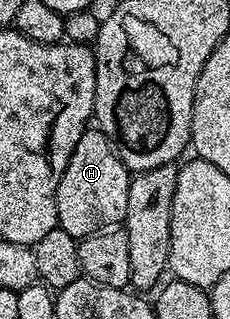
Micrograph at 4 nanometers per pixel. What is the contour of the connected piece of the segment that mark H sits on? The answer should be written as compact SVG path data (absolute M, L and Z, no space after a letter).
M98 129L84 131L57 185L57 226L77 241L108 227L120 226L127 218L132 178L132 172L120 161L115 148Z

